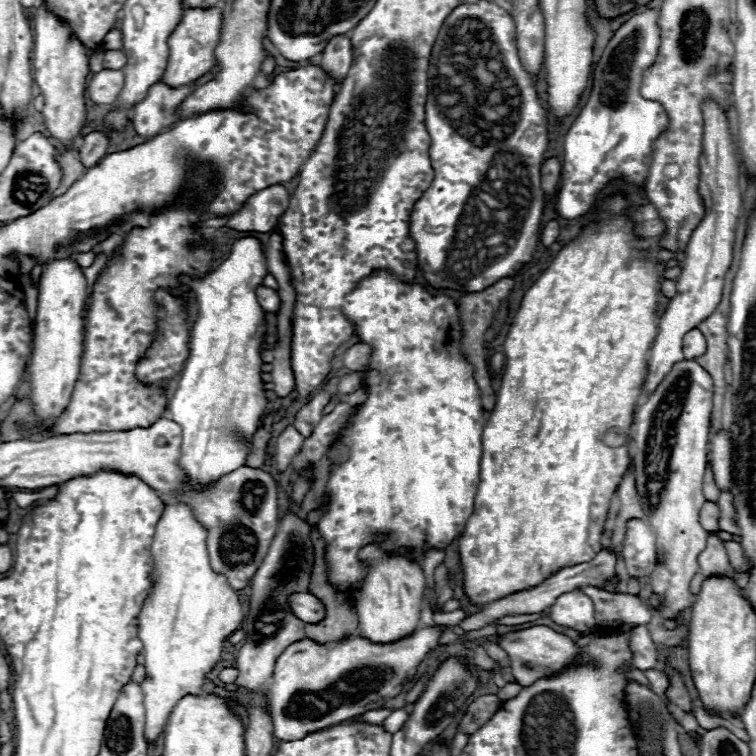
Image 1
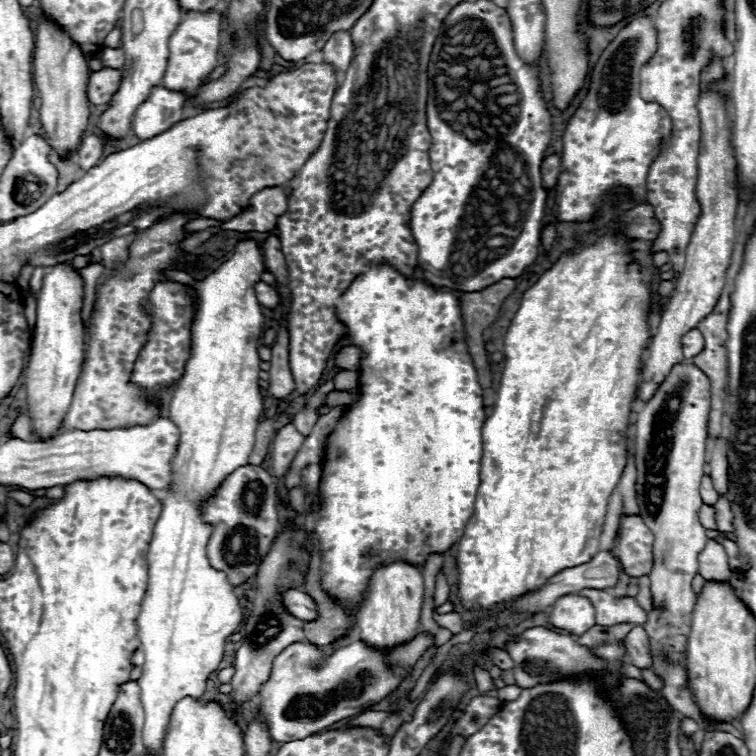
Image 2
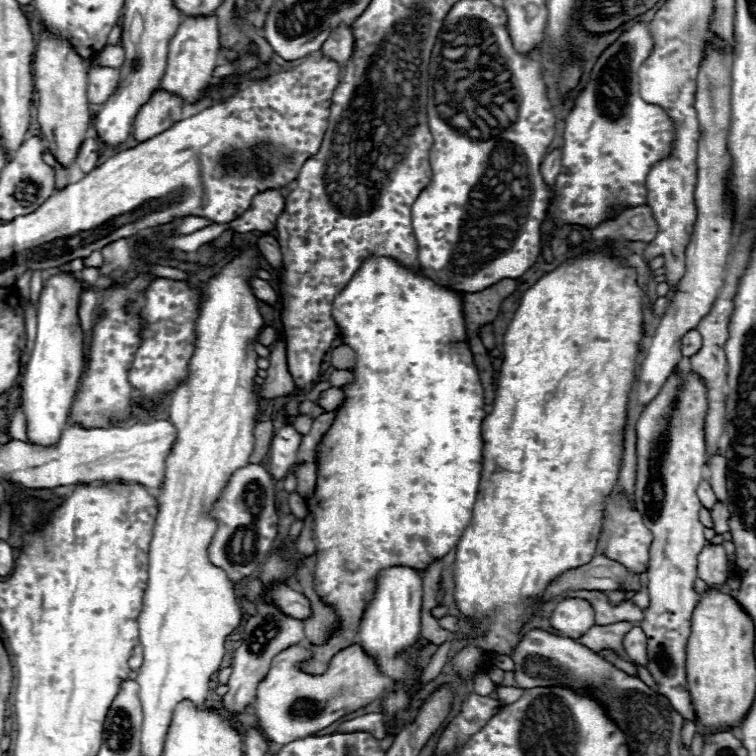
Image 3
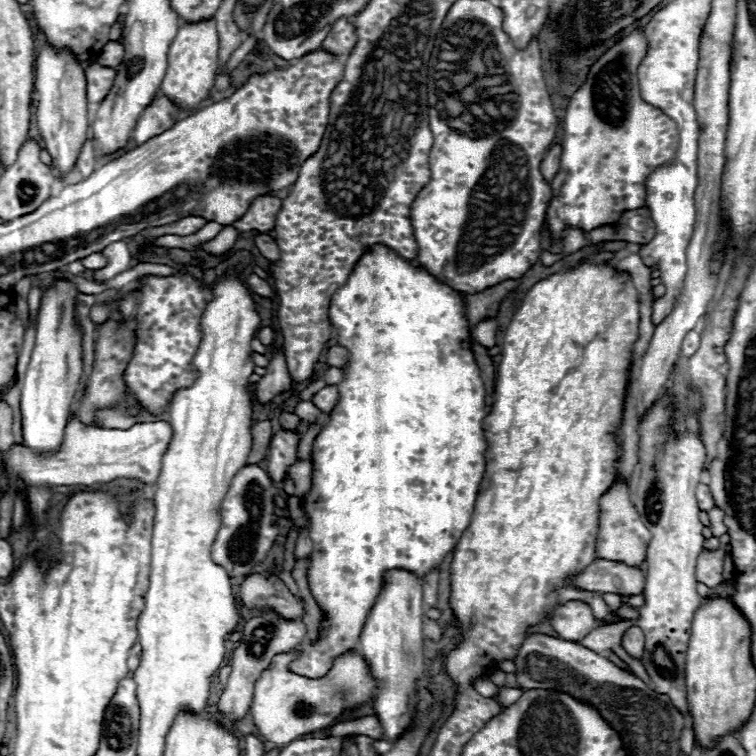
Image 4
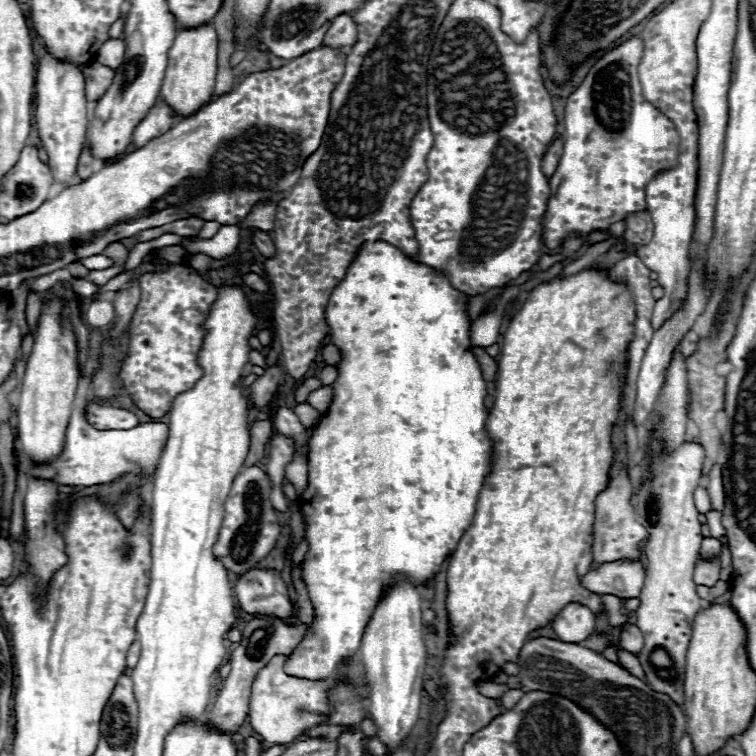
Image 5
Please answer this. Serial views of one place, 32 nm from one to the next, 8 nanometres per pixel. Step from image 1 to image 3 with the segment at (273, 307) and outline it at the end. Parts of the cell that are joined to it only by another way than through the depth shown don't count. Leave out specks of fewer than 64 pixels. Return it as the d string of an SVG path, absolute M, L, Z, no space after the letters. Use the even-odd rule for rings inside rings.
M260 278L252 280L252 290L254 290L254 294L256 294L258 300L262 300L262 302L266 302L270 306L274 306L278 302L278 292L268 282L264 282Z

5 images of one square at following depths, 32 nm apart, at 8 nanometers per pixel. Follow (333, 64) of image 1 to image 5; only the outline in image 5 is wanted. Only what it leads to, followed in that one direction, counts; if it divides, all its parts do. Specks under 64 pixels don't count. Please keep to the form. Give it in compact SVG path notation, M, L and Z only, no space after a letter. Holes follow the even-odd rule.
M348 14L334 18L332 26L326 32L324 46L330 48L352 48L356 44L356 24Z

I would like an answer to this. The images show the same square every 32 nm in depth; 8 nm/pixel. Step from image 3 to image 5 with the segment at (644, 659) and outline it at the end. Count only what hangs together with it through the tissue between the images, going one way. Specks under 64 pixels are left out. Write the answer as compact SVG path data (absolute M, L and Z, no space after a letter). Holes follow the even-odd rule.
M626 624L622 634L620 634L620 646L624 650L632 652L634 656L638 656L638 652L642 650L642 644L644 644L644 636L642 636L640 628L634 624Z

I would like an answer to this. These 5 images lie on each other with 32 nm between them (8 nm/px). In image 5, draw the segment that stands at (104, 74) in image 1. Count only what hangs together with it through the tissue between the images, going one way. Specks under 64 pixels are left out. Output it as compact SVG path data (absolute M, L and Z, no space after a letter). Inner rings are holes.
M90 62L82 68L84 80L86 80L86 98L88 102L98 102L106 88L110 88L112 78L114 78L114 70L108 66L102 66L98 62Z

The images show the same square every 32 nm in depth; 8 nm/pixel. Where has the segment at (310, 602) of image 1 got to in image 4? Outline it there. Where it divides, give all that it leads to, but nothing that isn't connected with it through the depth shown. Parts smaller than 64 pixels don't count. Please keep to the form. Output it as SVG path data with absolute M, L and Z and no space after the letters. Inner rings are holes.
M246 576L240 584L240 600L248 608L272 608L284 618L300 620L304 616L304 600L294 596L276 576Z

